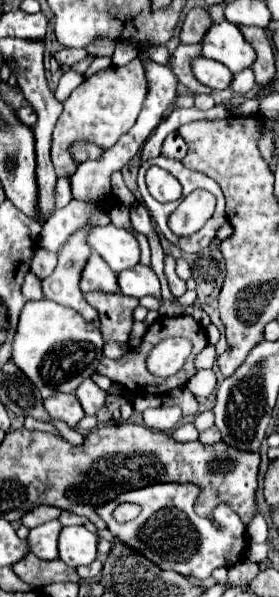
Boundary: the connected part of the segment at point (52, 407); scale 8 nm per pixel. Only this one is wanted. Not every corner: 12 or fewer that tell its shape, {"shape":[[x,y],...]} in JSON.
{"shape":[[55,392],[45,402],[51,418],[69,426],[85,416],[75,394]]}

